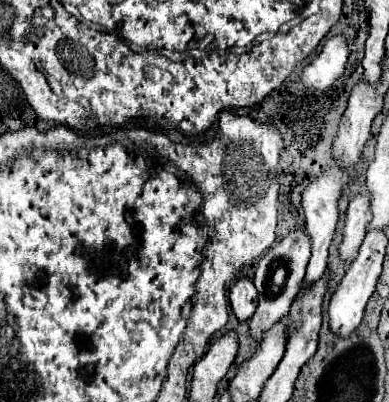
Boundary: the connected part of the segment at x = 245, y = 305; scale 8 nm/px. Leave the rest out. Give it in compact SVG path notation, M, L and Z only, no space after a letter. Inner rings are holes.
M240 278L230 290L230 304L232 304L234 316L240 322L250 320L258 306L258 294L256 294L254 282L248 278Z

